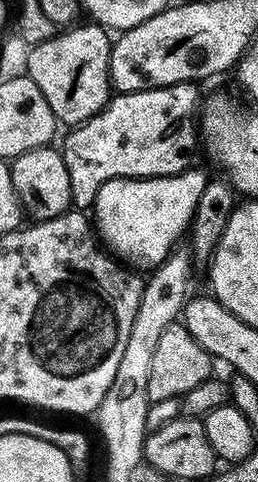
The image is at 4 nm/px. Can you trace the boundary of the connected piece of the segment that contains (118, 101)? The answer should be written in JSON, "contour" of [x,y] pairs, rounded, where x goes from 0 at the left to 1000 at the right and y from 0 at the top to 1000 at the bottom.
{"contour":[[[740,168],[721,172],[690,172],[686,176],[609,176],[581,185],[554,185],[531,193],[450,193],[403,220],[395,230],[380,230],[364,241],[326,251],[318,257],[291,261],[275,270],[279,276],[252,288],[240,299],[240,315],[248,320],[248,336],[256,338],[256,355],[271,355],[271,396],[279,398],[279,423],[298,436],[341,438],[372,423],[372,407],[395,388],[395,380],[411,380],[426,371],[457,371],[461,367],[671,367],[694,359],[717,359],[748,349],[744,315],[756,313],[760,301],[767,309],[767,268],[752,253],[767,243],[767,228],[783,218],[783,193],[771,193],[764,178]]]}

